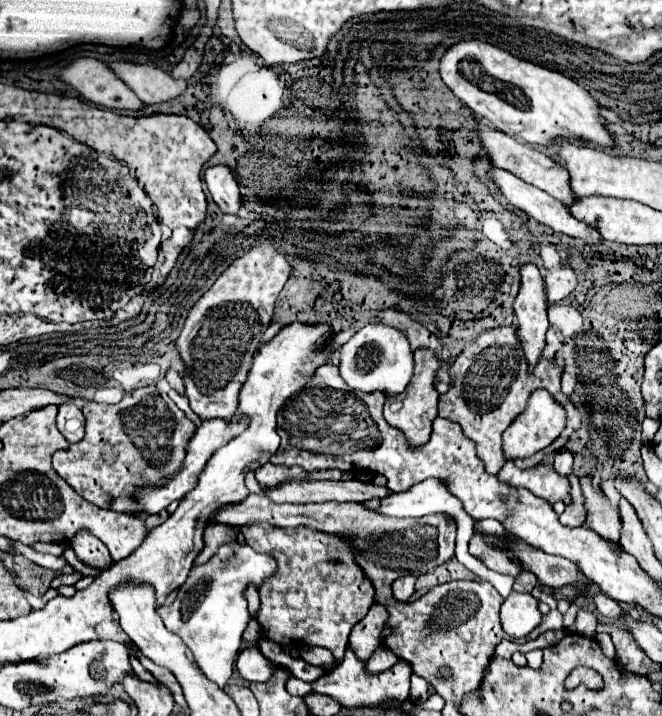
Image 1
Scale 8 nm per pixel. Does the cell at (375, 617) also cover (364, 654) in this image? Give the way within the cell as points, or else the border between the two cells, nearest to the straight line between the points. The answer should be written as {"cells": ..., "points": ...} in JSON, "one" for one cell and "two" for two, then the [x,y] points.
{"cells":"one","points":[[367,636]]}

